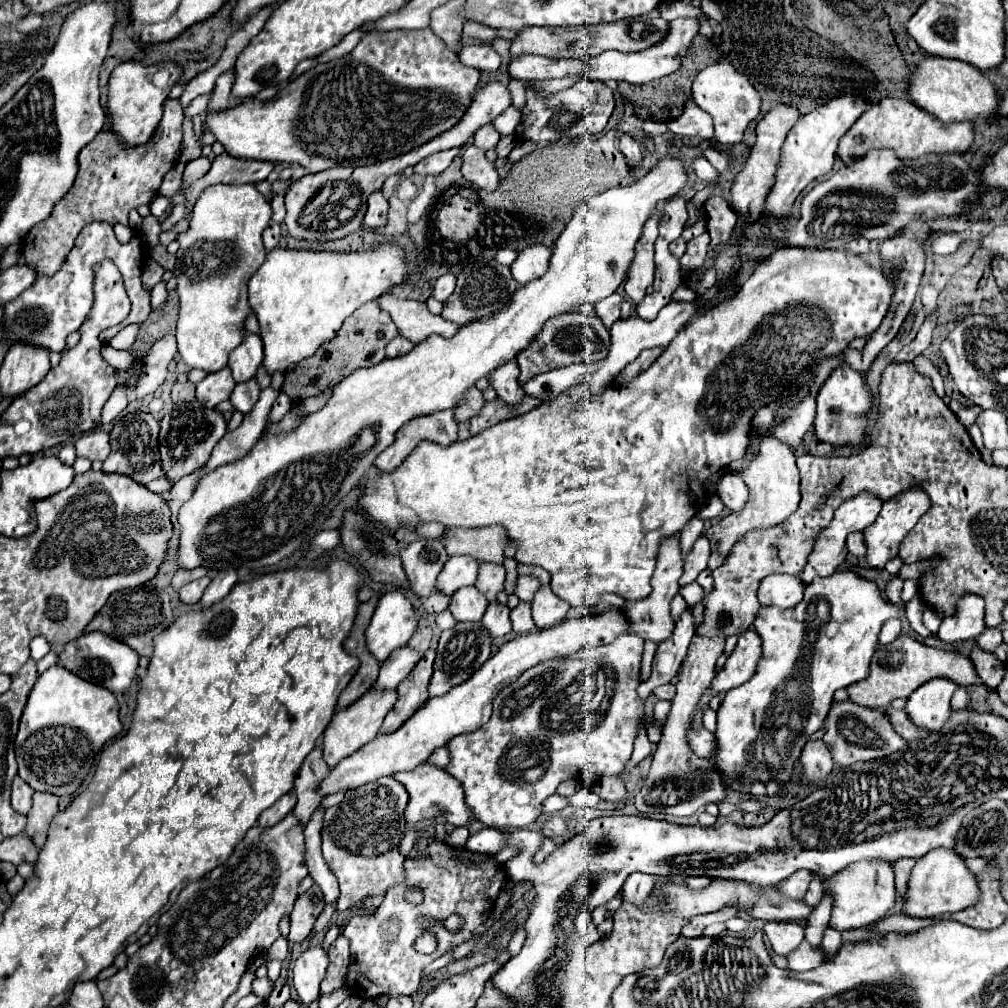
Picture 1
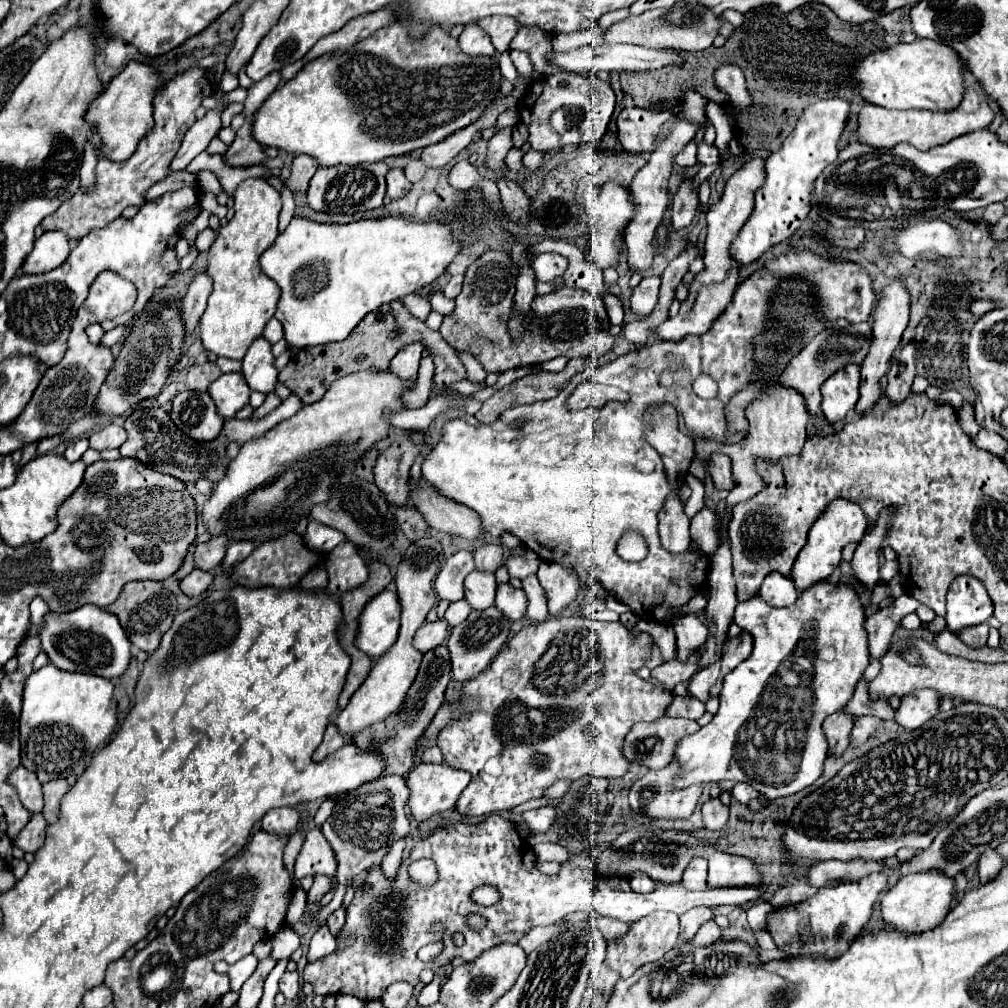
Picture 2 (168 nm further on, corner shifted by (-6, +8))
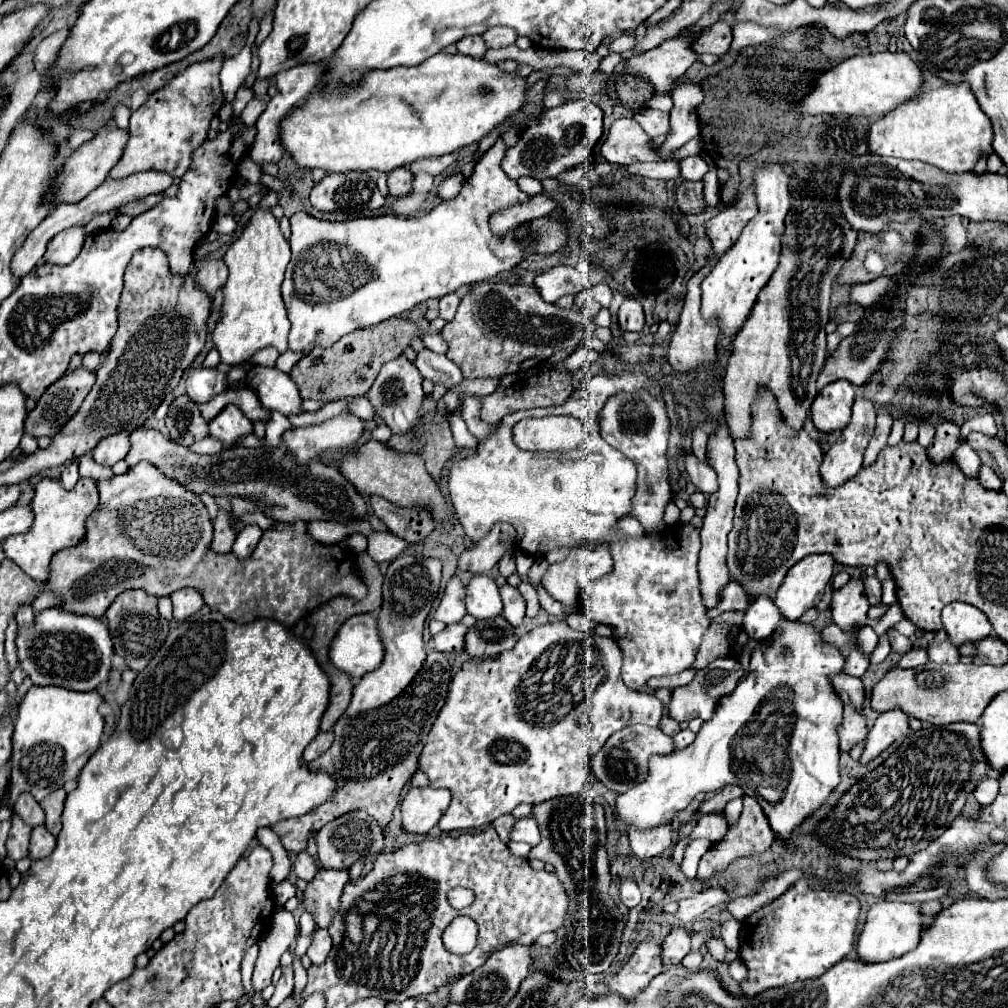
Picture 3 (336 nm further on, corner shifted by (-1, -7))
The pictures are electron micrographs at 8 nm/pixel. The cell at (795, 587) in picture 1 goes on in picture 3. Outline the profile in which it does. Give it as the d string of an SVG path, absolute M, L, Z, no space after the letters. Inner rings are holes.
M756 597L744 613L742 629L748 633L748 637L760 641L774 633L780 619L780 609L774 607L770 597Z

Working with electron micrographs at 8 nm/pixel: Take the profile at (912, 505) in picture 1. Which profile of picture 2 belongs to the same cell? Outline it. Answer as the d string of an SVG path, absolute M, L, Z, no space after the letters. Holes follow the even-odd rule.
M893 510L881 512L881 520L867 530L863 540L859 542L853 558L851 558L851 570L853 576L863 584L867 590L873 590L879 584L879 558L881 558L881 536L885 536L885 526L889 524L893 516Z

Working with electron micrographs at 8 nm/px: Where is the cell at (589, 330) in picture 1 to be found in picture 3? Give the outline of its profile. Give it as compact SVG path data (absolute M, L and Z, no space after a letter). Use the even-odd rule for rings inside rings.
M482 281L470 287L468 295L458 305L456 317L450 323L446 323L440 335L448 343L446 357L460 367L464 379L486 379L486 377L502 379L506 375L518 375L528 371L534 365L534 361L536 365L542 365L556 351L574 353L584 339L592 337L592 331L594 323L582 311L560 309L554 303L542 301L534 285L508 285L504 281Z

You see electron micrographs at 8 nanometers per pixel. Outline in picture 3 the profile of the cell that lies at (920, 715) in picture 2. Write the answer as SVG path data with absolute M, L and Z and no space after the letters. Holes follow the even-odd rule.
M896 709L896 711L882 713L876 719L876 723L874 723L870 735L868 735L868 743L866 743L866 749L864 749L862 757L860 757L860 761L866 763L866 761L874 759L888 745L892 745L900 737L906 737L910 731L912 731L910 729L910 717L904 715L904 711Z

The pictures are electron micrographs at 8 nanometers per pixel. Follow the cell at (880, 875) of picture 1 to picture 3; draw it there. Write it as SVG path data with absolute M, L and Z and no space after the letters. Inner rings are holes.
M802 877L774 903L752 913L742 923L740 957L748 967L748 981L742 983L742 993L754 997L766 989L824 975L852 951L858 917L860 901L856 895L830 893Z

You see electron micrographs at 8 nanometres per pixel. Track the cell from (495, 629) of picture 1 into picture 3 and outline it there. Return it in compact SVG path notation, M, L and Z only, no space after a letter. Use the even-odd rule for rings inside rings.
M504 585L500 589L500 597L502 597L502 603L504 603L504 609L502 609L504 619L508 619L508 623L512 627L520 627L524 617L526 617L526 603L524 603L520 591L516 587Z

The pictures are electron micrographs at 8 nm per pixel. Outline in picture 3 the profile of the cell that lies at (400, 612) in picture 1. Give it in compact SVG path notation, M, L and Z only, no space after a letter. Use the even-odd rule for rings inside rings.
M364 613L344 621L332 641L330 659L340 671L354 679L378 669L384 659L384 641L376 615Z

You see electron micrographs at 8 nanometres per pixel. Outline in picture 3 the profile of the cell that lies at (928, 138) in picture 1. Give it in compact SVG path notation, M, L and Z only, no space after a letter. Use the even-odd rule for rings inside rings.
M966 83L924 91L918 99L900 105L884 119L874 119L866 133L868 153L900 159L918 159L942 171L972 171L980 155L992 151L992 125Z

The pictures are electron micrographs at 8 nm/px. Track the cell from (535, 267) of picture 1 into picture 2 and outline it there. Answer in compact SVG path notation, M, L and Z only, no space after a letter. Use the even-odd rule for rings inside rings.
M555 252L535 254L533 256L533 268L537 272L539 282L549 282L549 280L563 276L563 272L567 270L567 258L561 254L555 254Z

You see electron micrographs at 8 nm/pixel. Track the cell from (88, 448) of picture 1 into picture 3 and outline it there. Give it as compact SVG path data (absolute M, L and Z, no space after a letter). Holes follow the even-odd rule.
M116 433L116 435L108 435L102 439L102 443L98 443L92 449L92 459L104 467L112 467L116 461L124 459L126 453L130 449L128 443L128 435L126 433Z

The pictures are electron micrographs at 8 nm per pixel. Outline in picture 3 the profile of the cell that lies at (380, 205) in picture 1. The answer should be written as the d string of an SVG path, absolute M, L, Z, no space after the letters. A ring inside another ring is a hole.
M406 167L388 173L388 195L390 197L404 197L410 193L412 173Z

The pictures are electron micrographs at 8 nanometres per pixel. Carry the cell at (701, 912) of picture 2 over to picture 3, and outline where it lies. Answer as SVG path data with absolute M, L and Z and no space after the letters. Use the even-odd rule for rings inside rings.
M672 927L670 933L664 937L664 965L680 965L680 961L690 953L692 933L684 927Z

